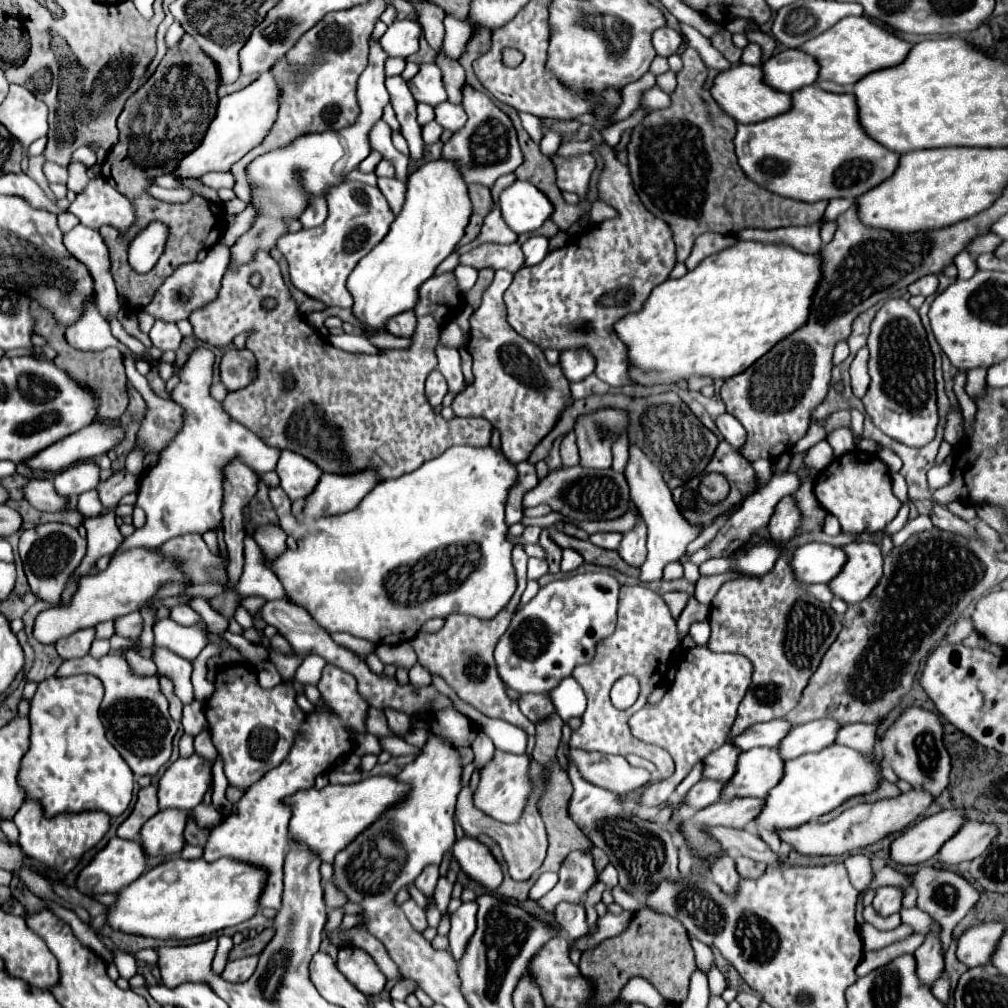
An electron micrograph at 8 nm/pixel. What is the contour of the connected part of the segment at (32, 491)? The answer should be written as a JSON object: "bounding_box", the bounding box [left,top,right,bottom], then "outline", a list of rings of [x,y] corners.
{"bounding_box":[24,480,68,512],"outline":[[[30,480],[24,488],[28,502],[44,512],[68,512],[68,498],[60,498],[50,480]]]}

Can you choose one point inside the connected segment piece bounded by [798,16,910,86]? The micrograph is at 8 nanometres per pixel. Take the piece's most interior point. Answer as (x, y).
(855, 47)

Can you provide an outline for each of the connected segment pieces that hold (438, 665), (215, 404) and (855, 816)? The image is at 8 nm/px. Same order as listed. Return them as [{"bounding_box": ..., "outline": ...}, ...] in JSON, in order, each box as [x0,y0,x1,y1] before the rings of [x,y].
[{"bounding_box":[410,544,536,736],"outline":[[[516,544],[514,546],[514,550],[512,550],[512,562],[514,562],[514,568],[516,568],[518,590],[512,596],[512,600],[508,602],[508,606],[504,606],[494,618],[480,620],[476,616],[450,614],[450,616],[446,616],[446,622],[444,622],[442,630],[438,630],[436,634],[424,634],[424,632],[420,632],[410,644],[412,644],[412,648],[414,648],[416,656],[418,656],[418,662],[424,668],[428,668],[432,674],[442,676],[448,682],[448,686],[454,688],[454,692],[458,694],[458,698],[462,702],[468,702],[470,706],[474,706],[482,714],[486,714],[490,718],[506,720],[506,722],[522,728],[528,736],[534,736],[536,734],[534,724],[520,712],[518,704],[508,698],[506,686],[504,686],[502,678],[498,676],[496,662],[494,662],[494,656],[492,656],[496,642],[500,640],[500,636],[508,628],[510,618],[516,612],[516,606],[520,604],[520,596],[526,590],[528,554],[524,552],[524,544]]]},{"bounding_box":[112,348,280,558],"outline":[[[194,348],[188,354],[188,360],[180,366],[180,380],[170,396],[184,412],[182,428],[158,454],[160,462],[156,462],[152,470],[144,470],[140,474],[136,506],[146,512],[146,524],[132,536],[124,538],[112,558],[122,550],[130,550],[132,546],[156,548],[170,538],[178,538],[190,532],[204,534],[216,528],[222,522],[224,506],[224,462],[240,458],[240,462],[248,462],[252,470],[274,470],[280,450],[264,444],[254,432],[232,420],[226,414],[222,402],[210,396],[212,366],[214,354],[204,348]]]},{"bounding_box":[780,788,934,856],"outline":[[[912,788],[908,792],[902,792],[900,796],[894,796],[894,798],[876,800],[872,804],[868,804],[868,802],[856,804],[826,824],[810,820],[798,828],[780,830],[780,840],[792,844],[792,848],[802,854],[816,854],[816,856],[818,854],[844,854],[854,848],[864,848],[892,832],[900,832],[902,828],[910,826],[932,804],[932,800],[934,800],[934,796],[928,794],[928,790]]]}]

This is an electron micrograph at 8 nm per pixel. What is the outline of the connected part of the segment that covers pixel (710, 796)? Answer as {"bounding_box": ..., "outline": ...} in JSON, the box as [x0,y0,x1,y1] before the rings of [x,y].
{"bounding_box":[684,780,724,810],"outline":[[[700,780],[696,786],[692,786],[692,790],[688,792],[688,798],[684,798],[684,808],[690,810],[700,810],[704,806],[714,804],[720,798],[724,782],[716,782],[716,780]]]}

